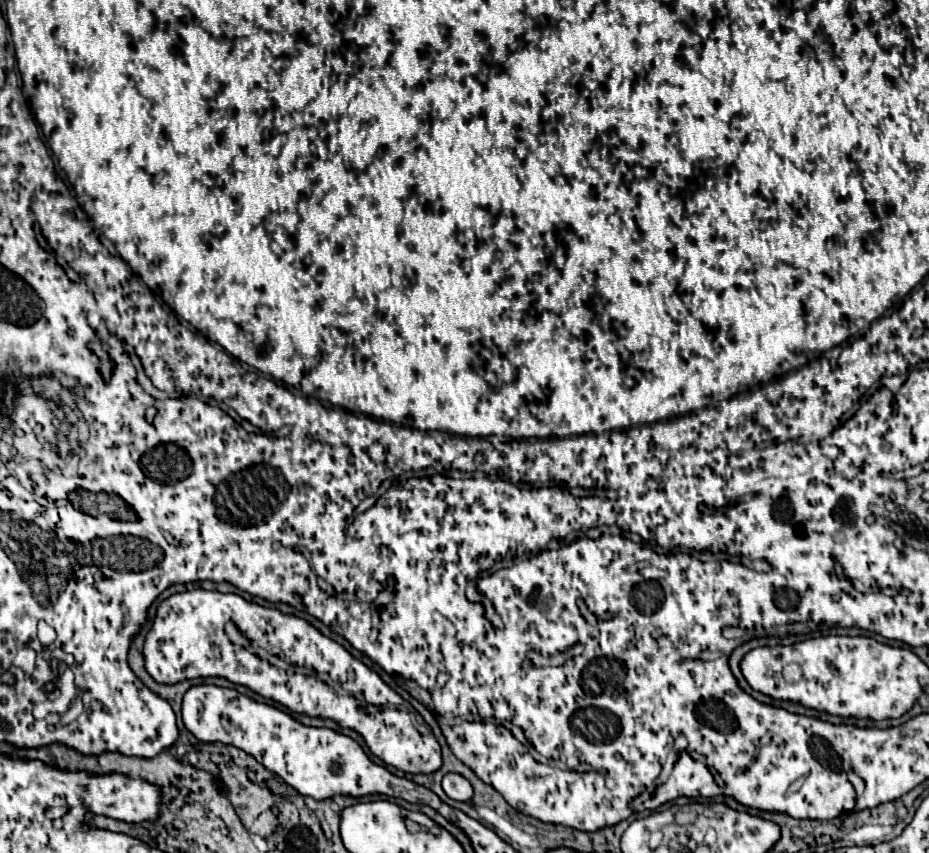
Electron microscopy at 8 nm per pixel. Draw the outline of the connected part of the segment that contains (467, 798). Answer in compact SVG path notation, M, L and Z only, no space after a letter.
M447 774L443 778L443 790L451 800L457 802L471 802L473 788L461 774Z

